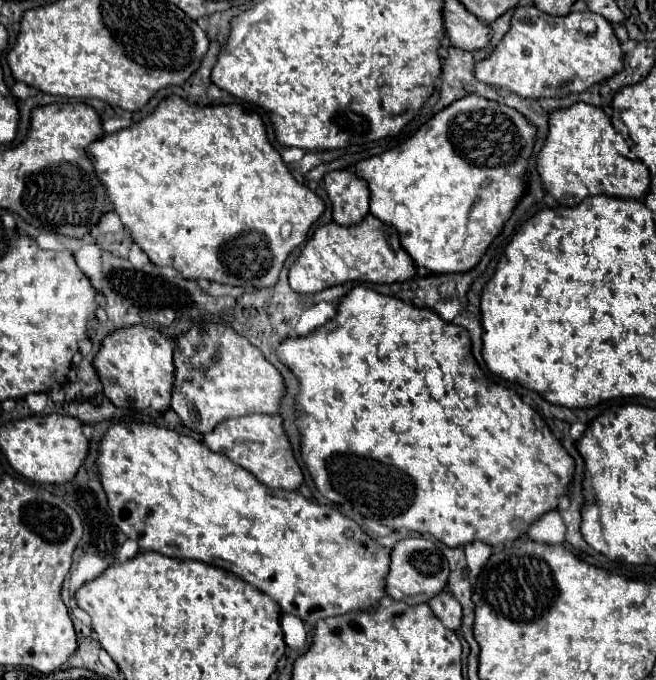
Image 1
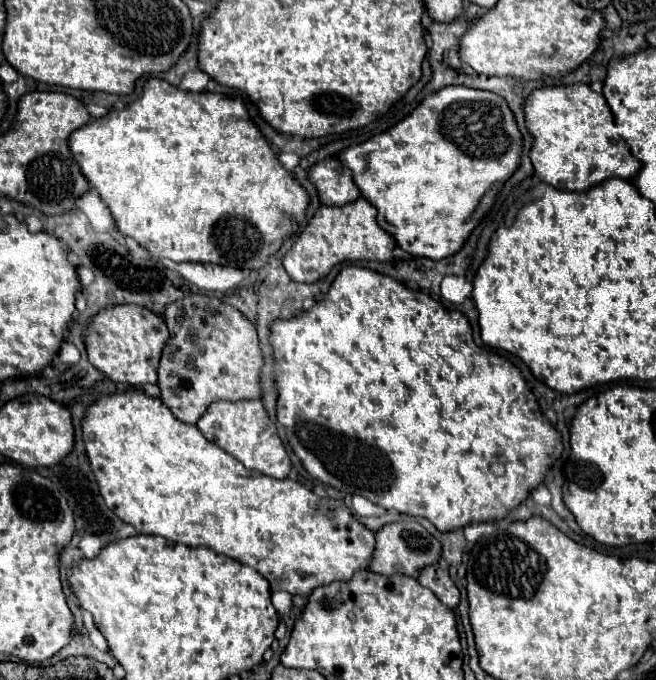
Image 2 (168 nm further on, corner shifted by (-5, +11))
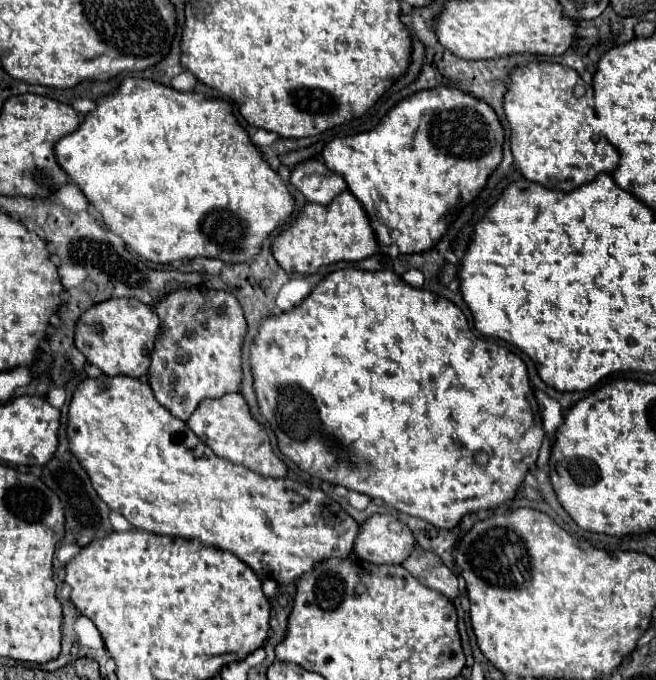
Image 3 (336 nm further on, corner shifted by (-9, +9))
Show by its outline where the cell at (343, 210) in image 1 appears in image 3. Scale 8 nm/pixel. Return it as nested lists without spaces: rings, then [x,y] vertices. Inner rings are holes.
[[[318,158],[296,164],[290,170],[290,182],[298,192],[304,194],[308,202],[316,204],[328,204],[332,202],[332,198],[346,190],[344,178],[328,170],[326,164]]]

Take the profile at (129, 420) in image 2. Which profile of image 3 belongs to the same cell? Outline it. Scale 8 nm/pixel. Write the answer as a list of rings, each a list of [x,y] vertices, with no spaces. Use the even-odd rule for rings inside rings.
[[[100,374],[98,378],[86,378],[82,380],[72,396],[70,408],[68,408],[68,422],[66,422],[66,436],[68,436],[68,444],[70,444],[70,452],[72,456],[78,458],[80,466],[86,470],[86,474],[92,480],[94,490],[98,492],[98,496],[112,508],[118,510],[126,516],[126,520],[140,528],[140,530],[148,530],[154,534],[166,534],[166,536],[178,536],[178,538],[188,538],[188,540],[198,540],[206,546],[214,546],[220,550],[228,550],[232,554],[236,554],[242,562],[246,562],[258,578],[266,580],[276,580],[280,584],[290,584],[296,578],[300,578],[304,572],[310,572],[314,568],[314,564],[322,562],[322,558],[346,558],[352,554],[352,546],[354,546],[354,538],[358,536],[358,522],[346,512],[342,510],[342,506],[338,502],[334,502],[332,498],[328,498],[322,490],[314,490],[308,488],[296,480],[290,478],[264,478],[252,470],[248,470],[246,466],[234,464],[226,458],[218,458],[216,454],[210,454],[210,450],[206,450],[206,446],[202,446],[200,438],[194,438],[194,434],[190,434],[190,430],[186,430],[186,424],[178,418],[174,418],[164,406],[158,404],[158,400],[154,398],[150,384],[142,382],[138,378],[128,378],[128,376],[106,376]]]

